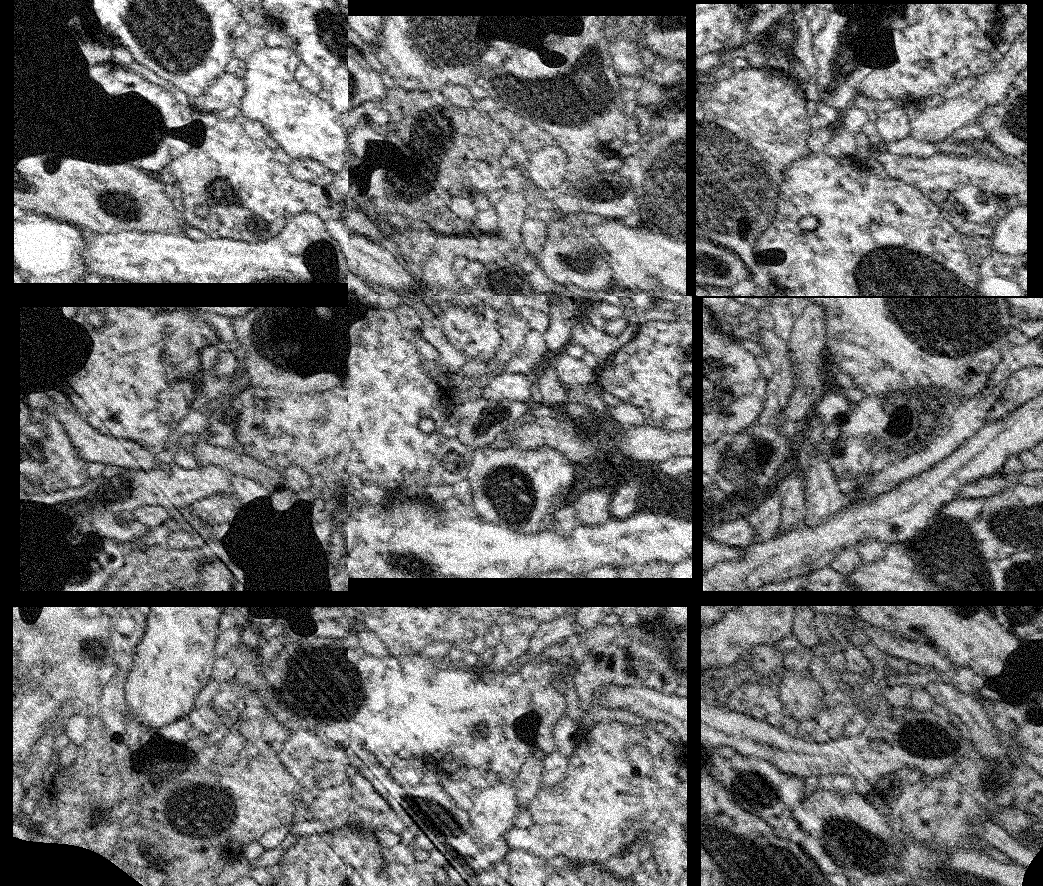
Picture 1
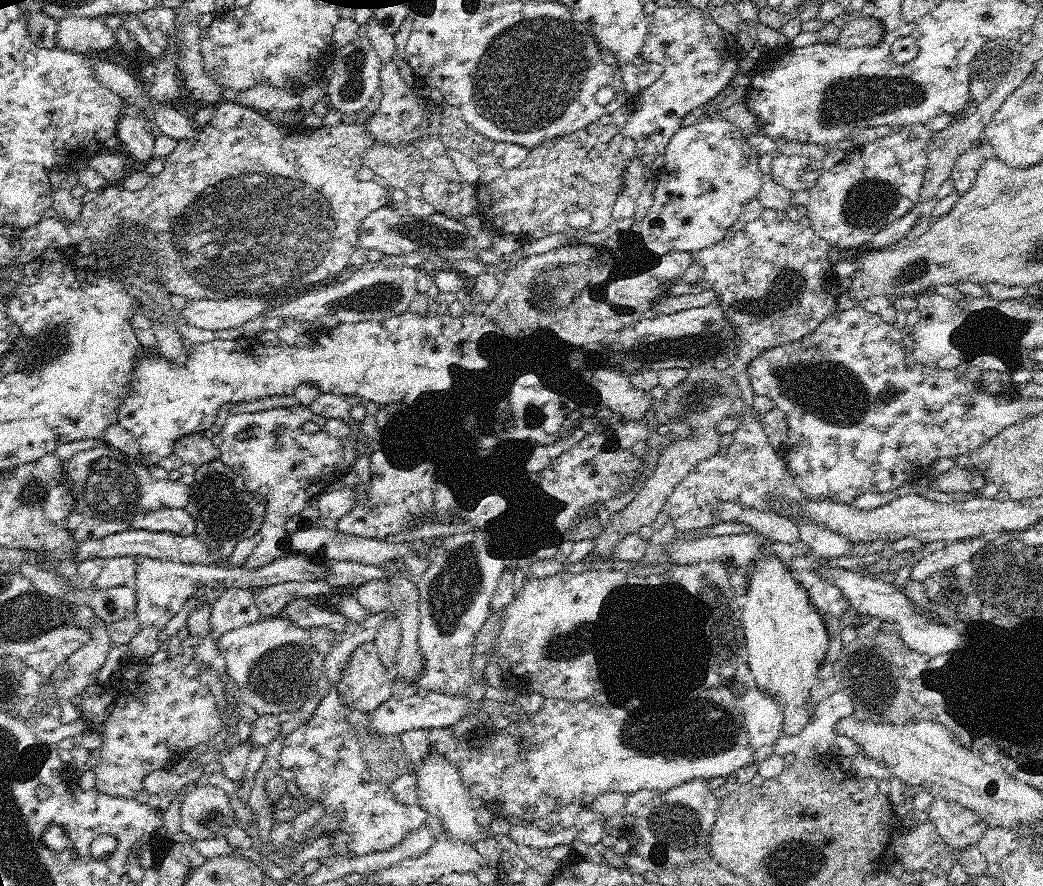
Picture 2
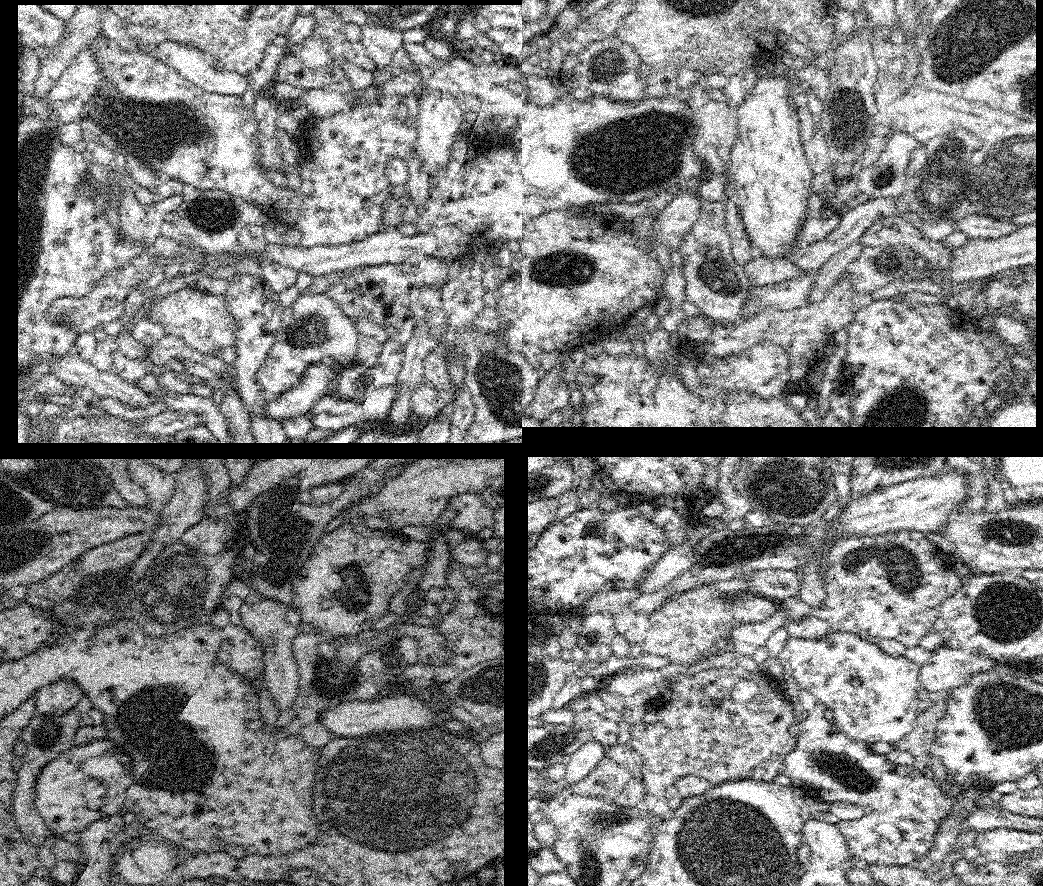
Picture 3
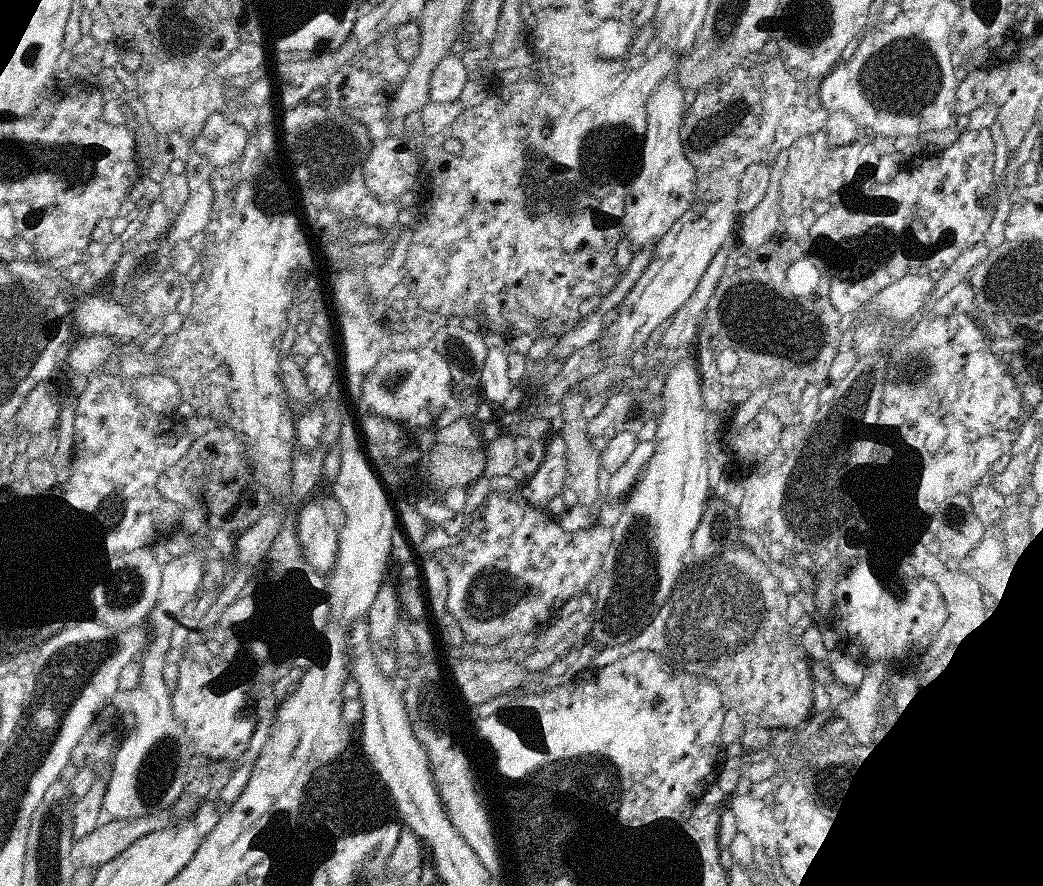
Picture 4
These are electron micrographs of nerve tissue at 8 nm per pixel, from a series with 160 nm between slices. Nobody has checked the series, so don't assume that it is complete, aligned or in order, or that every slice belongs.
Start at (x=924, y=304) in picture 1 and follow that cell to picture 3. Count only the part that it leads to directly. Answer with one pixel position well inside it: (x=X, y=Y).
(x=182, y=734)

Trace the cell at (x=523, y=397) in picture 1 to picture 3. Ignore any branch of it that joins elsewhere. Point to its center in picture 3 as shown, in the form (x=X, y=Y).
(x=532, y=518)

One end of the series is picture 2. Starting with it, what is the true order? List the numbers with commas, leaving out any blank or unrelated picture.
2, 3, 1, 4

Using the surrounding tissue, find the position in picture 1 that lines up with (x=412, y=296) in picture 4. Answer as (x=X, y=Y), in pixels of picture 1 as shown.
(x=421, y=484)

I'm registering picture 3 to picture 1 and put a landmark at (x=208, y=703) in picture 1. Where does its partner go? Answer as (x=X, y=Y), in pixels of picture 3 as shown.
(x=724, y=96)

